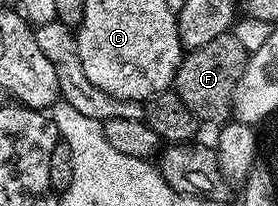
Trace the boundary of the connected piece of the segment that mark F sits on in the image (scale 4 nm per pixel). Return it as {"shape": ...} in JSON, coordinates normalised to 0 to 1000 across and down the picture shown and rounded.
{"shape":[[[842,160],[781,175],[748,214],[683,243],[662,267],[655,311],[629,354],[626,442],[712,587],[752,592],[766,612],[806,607],[835,558],[849,408],[878,359],[892,277],[892,243],[853,194]]]}

